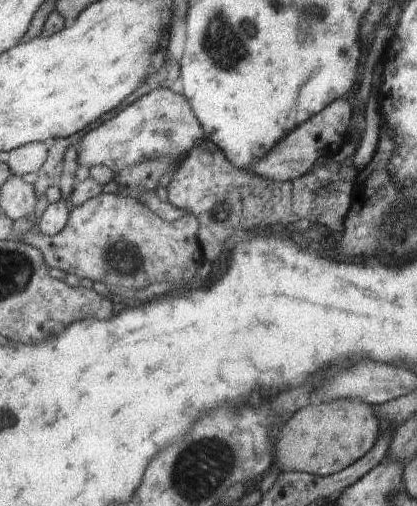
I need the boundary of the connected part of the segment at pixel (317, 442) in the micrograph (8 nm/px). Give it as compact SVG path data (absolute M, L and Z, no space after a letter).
M352 398L341 399L341 419L339 419L339 400L314 401L312 405L297 410L282 425L274 447L274 461L281 473L287 471L287 473L303 472L330 476L341 472L343 468L355 463L371 450L379 433L379 423L375 419L372 404Z

